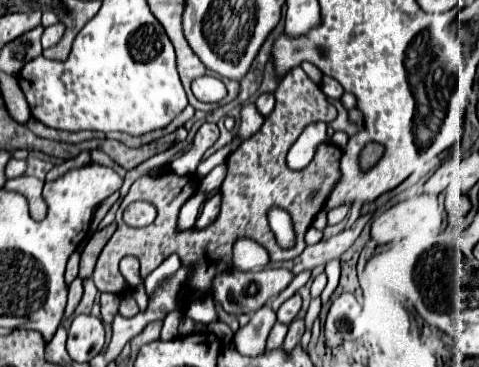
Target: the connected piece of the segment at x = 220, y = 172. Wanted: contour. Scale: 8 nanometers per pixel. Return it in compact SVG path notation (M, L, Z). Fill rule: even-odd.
M218 165L216 169L212 169L212 171L204 177L204 181L200 183L200 189L198 190L201 190L206 195L206 193L210 193L212 189L220 187L222 181L224 181L224 177L226 177L226 165Z

